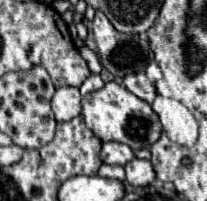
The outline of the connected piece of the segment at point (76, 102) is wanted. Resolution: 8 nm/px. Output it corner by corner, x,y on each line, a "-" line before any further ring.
59,87
51,103
57,121
71,121
81,113
81,93
77,87

